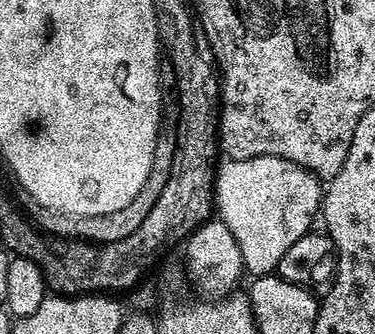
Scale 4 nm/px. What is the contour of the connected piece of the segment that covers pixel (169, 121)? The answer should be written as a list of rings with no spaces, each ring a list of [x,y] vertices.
[[[169,63],[163,64],[160,69],[162,83],[162,122],[156,135],[156,151],[152,155],[152,171],[148,171],[148,179],[144,179],[144,187],[140,187],[140,195],[135,195],[128,207],[120,207],[120,211],[112,211],[108,215],[92,215],[90,218],[67,217],[59,213],[49,213],[45,207],[37,210],[39,221],[45,222],[47,229],[54,232],[79,233],[81,236],[98,237],[106,245],[120,239],[128,239],[140,223],[144,223],[148,211],[156,207],[156,199],[164,191],[168,184],[168,175],[172,175],[172,159],[176,151],[176,135],[178,134],[178,102],[175,97],[176,86],[174,84],[174,68]]]

